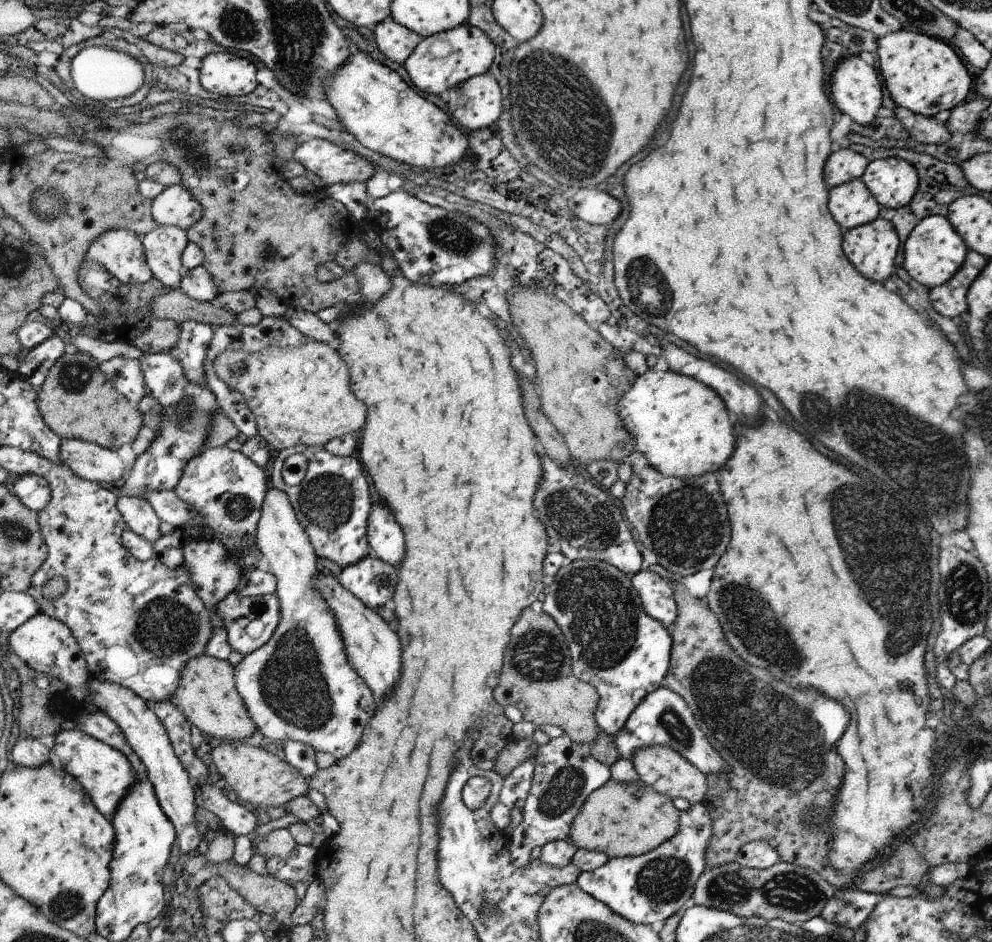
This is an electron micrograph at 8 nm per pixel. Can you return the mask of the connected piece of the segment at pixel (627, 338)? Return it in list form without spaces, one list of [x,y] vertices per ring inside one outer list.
[[[600,324],[598,326],[600,334],[610,343],[614,348],[627,354],[632,350],[641,352],[645,356],[654,354],[660,356],[662,350],[656,340],[652,340],[649,336],[641,335],[630,328],[622,326],[610,326],[610,324]]]

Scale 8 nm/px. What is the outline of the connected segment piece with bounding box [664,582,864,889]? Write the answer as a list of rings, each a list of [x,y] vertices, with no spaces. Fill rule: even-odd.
[[[674,582],[673,594],[677,604],[676,620],[671,627],[675,642],[671,669],[664,677],[664,684],[691,705],[699,727],[727,762],[729,769],[727,776],[708,776],[704,803],[710,808],[714,822],[711,842],[707,846],[706,868],[715,869],[734,863],[744,845],[752,841],[766,841],[775,847],[782,861],[816,871],[837,889],[850,886],[859,888],[864,882],[860,871],[843,871],[829,864],[832,832],[824,834],[824,806],[836,804],[838,790],[846,772],[844,762],[836,752],[836,742],[850,724],[848,712],[840,702],[826,698],[816,690],[796,690],[786,682],[770,676],[768,670],[742,662],[734,654],[731,643],[726,642],[723,626],[705,600],[692,596],[681,582]]]

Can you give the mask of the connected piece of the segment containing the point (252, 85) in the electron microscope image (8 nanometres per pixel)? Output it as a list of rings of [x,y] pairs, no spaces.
[[[224,50],[222,52],[210,53],[200,68],[200,84],[210,92],[220,96],[244,96],[256,90],[259,85],[256,79],[256,63],[245,57],[237,56],[235,51]]]

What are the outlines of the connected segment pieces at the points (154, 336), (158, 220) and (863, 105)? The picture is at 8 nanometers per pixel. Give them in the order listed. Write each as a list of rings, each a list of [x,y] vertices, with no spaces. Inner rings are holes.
[[[156,319],[150,330],[133,342],[143,353],[169,353],[178,342],[181,326],[174,321]]]
[[[180,184],[166,187],[152,200],[151,214],[156,226],[172,225],[187,231],[198,226],[205,210],[196,194]]]
[[[850,55],[843,58],[841,63],[837,64],[838,70],[832,74],[830,90],[832,90],[832,100],[836,106],[842,110],[842,113],[848,114],[853,121],[861,125],[870,124],[875,120],[878,114],[878,108],[882,106],[882,86],[876,70],[868,66],[860,55]]]

